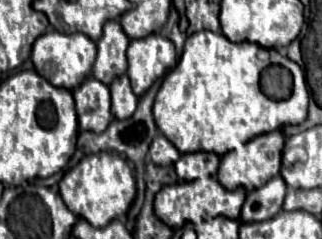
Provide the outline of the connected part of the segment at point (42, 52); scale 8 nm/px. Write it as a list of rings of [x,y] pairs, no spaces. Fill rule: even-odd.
[[[48,31],[40,35],[32,47],[32,61],[38,75],[48,79],[56,87],[66,87],[66,89],[78,87],[78,83],[82,83],[82,79],[90,75],[94,57],[96,57],[96,43],[84,33],[64,35],[60,31]]]

